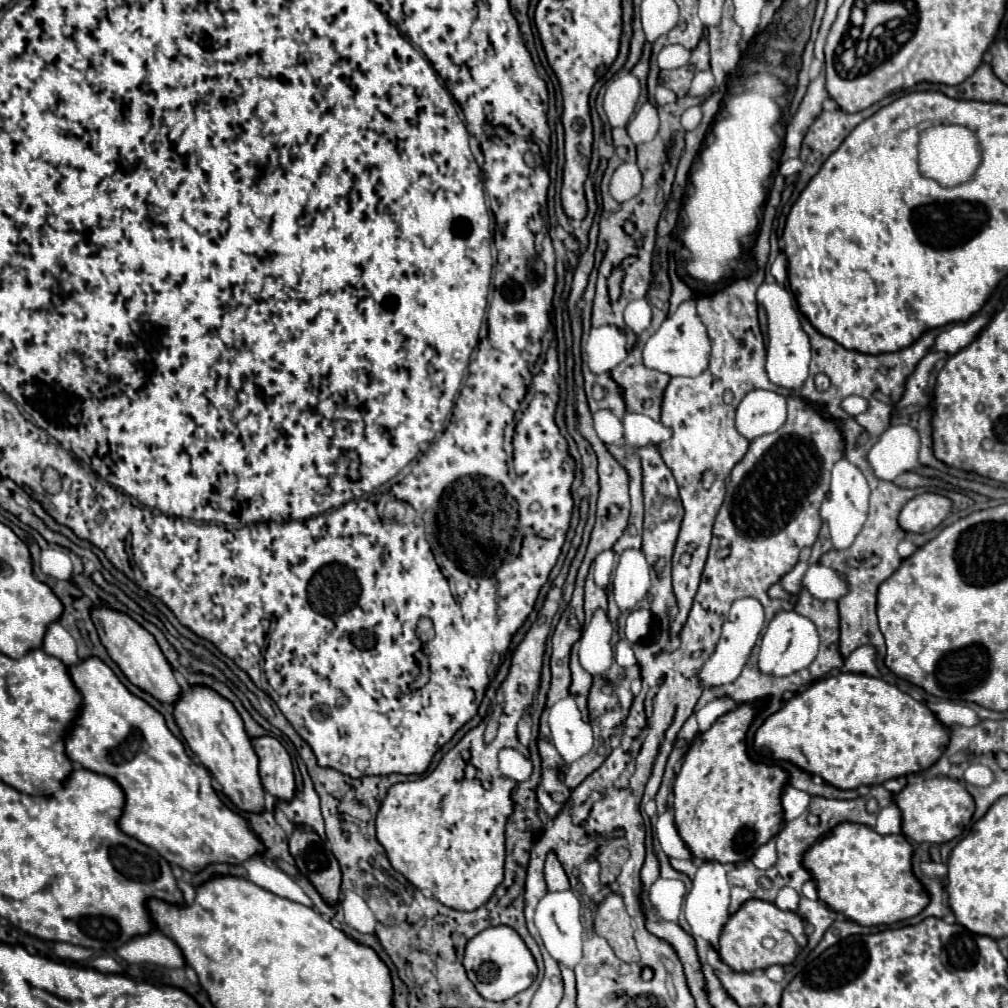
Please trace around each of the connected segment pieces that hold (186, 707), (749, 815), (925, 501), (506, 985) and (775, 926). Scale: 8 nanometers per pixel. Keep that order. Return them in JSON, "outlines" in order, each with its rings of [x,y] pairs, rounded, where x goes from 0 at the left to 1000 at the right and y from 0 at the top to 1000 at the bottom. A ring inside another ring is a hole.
{"outlines":[[[[188,681],[188,685],[180,685],[178,692],[174,694],[172,710],[186,740],[221,780],[221,788],[227,790],[229,796],[239,804],[259,806],[263,800],[261,780],[255,764],[255,748],[233,700],[205,681]]],[[[743,696],[713,710],[701,726],[689,732],[686,744],[678,752],[668,782],[670,817],[676,831],[693,853],[715,857],[741,853],[751,839],[757,839],[775,823],[775,786],[783,776],[783,766],[773,760],[747,756],[739,736],[739,728],[755,702],[757,696]]],[[[916,488],[902,496],[892,512],[892,522],[900,528],[924,528],[941,510],[945,498],[939,492],[928,488]]],[[[489,919],[467,931],[461,940],[459,958],[463,962],[465,972],[471,976],[473,984],[481,992],[489,994],[499,994],[523,982],[533,968],[533,956],[529,946],[521,938],[519,931],[505,919]]],[[[743,893],[719,917],[713,933],[713,948],[725,962],[745,964],[751,960],[759,962],[767,956],[785,956],[799,938],[799,913],[791,905],[773,903],[767,895]]]]}

